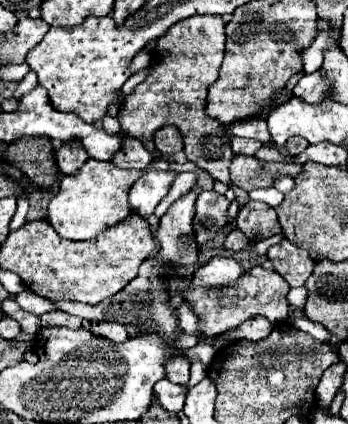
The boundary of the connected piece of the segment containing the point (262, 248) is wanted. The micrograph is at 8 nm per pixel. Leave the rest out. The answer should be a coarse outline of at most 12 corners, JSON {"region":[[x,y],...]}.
{"region":[[270,236],[254,242],[256,258],[268,254],[270,246],[280,244],[284,236]]}

